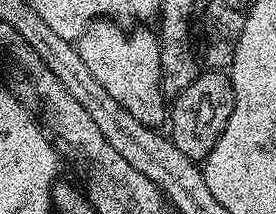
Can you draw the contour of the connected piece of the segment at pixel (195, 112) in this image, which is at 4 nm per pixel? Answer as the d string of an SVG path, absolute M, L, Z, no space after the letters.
M221 69L202 70L197 79L191 81L191 85L187 85L187 89L183 89L183 93L171 103L171 138L179 153L187 153L187 157L194 161L204 161L211 149L215 149L215 141L219 141L223 129L227 129L232 108L233 86L228 74Z

